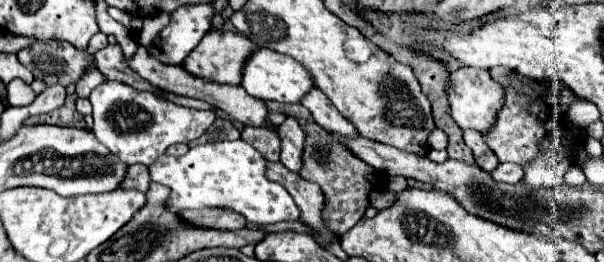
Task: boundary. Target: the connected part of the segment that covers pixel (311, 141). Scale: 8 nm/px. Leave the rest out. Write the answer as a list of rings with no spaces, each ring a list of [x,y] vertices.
[[[265,102],[269,112],[283,112],[285,116],[297,116],[303,130],[307,132],[305,140],[305,154],[303,154],[303,168],[299,176],[303,176],[309,182],[319,184],[319,188],[325,194],[323,204],[323,222],[333,230],[337,236],[345,234],[349,228],[353,228],[361,218],[365,208],[369,206],[369,190],[373,188],[373,182],[379,180],[379,174],[359,158],[355,158],[347,148],[343,148],[335,138],[331,138],[329,132],[325,132],[315,120],[311,118],[309,110],[301,104],[283,104],[283,102]]]

